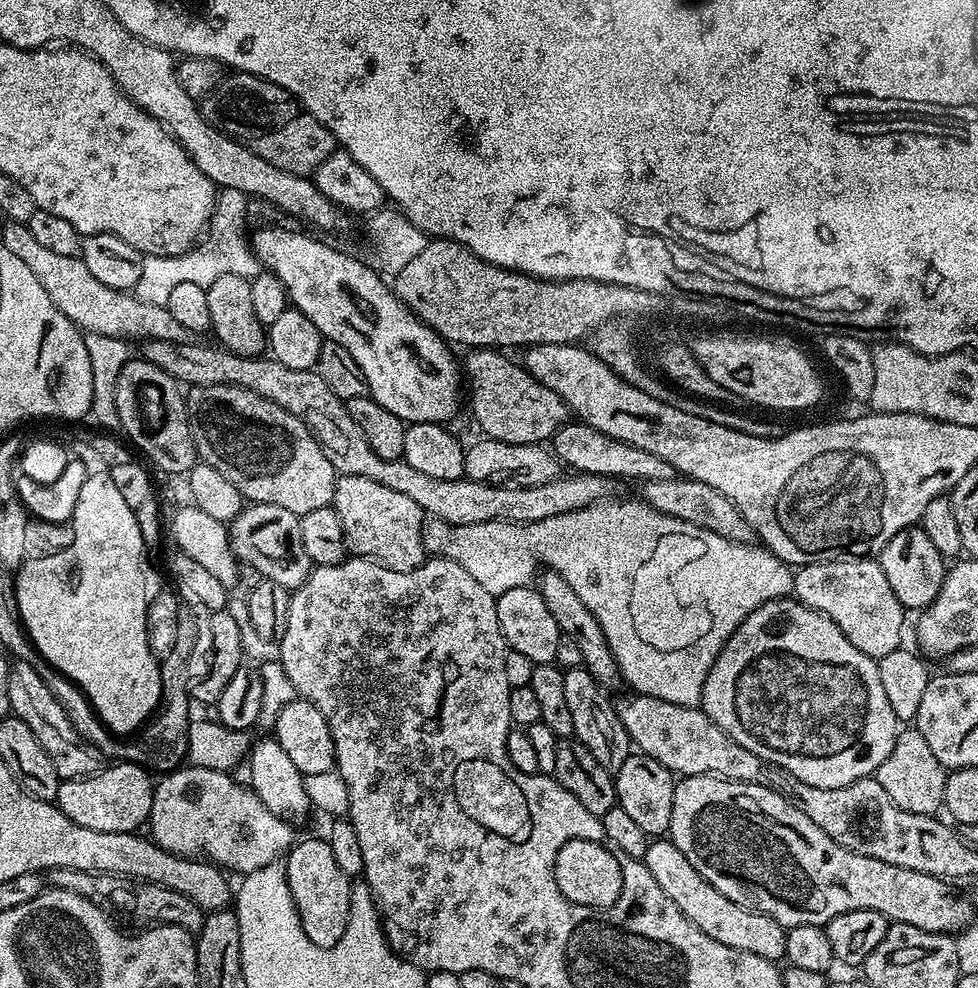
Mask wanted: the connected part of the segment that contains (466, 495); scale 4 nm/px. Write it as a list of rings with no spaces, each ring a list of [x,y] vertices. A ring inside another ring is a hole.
[[[145,339],[142,346],[144,346],[143,359],[173,376],[181,385],[237,384],[246,390],[254,390],[254,394],[282,406],[282,410],[290,410],[290,414],[297,416],[312,431],[318,446],[322,446],[326,458],[330,458],[330,466],[334,466],[334,470],[340,476],[370,478],[370,482],[390,486],[390,490],[398,490],[398,494],[406,494],[406,498],[418,502],[420,509],[432,520],[440,520],[444,524],[470,526],[491,520],[511,524],[533,524],[546,518],[554,518],[558,514],[582,510],[613,495],[613,481],[606,476],[595,476],[585,472],[561,474],[542,486],[525,488],[487,484],[467,478],[462,480],[430,478],[430,474],[421,474],[419,470],[414,470],[414,466],[410,466],[403,458],[398,460],[378,458],[378,454],[370,450],[370,442],[362,438],[362,430],[358,430],[354,418],[350,418],[347,403],[340,400],[338,394],[334,394],[334,390],[330,390],[330,386],[326,386],[326,382],[322,382],[322,378],[314,370],[311,372],[290,370],[290,366],[282,366],[282,362],[265,358],[263,355],[236,356],[221,346],[211,348],[207,342],[180,345]]]

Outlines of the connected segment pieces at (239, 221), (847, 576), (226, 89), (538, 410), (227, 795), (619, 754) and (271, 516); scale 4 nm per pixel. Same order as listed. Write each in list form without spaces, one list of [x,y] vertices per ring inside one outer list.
[[[219,189],[216,205],[212,207],[212,219],[203,239],[177,256],[145,256],[134,295],[153,306],[168,307],[170,293],[185,282],[194,282],[208,289],[216,279],[222,278],[222,274],[238,274],[238,278],[255,280],[262,271],[262,265],[250,243],[248,204],[250,198],[242,190]]]
[[[872,558],[827,560],[817,564],[801,564],[794,572],[794,596],[800,603],[822,613],[862,654],[879,662],[890,650],[901,647],[904,636],[904,609],[894,598],[882,566]]]
[[[233,71],[228,75],[225,75],[220,84],[211,89],[198,104],[200,113],[219,132],[234,137],[245,148],[258,154],[258,158],[266,158],[270,166],[278,166],[278,170],[286,170],[295,176],[311,177],[318,170],[318,166],[322,166],[322,162],[326,162],[326,158],[330,158],[330,154],[337,151],[336,139],[329,128],[322,126],[322,122],[318,122],[318,118],[306,111],[282,86],[249,72]]]
[[[478,348],[467,353],[468,357],[462,360],[462,368],[468,376],[472,379],[472,416],[476,419],[476,424],[481,428],[483,435],[489,440],[497,440],[498,442],[510,442],[511,444],[544,444],[551,441],[552,435],[570,420],[570,409],[568,404],[557,394],[550,386],[542,386],[542,382],[538,382],[538,378],[534,378],[528,373],[528,369],[521,366],[519,363],[511,364],[507,360],[503,351],[494,348]]]
[[[181,766],[175,772],[165,775],[161,779],[164,781],[161,784],[159,781],[152,789],[152,809],[146,821],[147,827],[152,827],[150,839],[159,848],[173,852],[175,856],[207,858],[229,873],[247,874],[262,870],[262,866],[267,864],[277,863],[294,843],[293,825],[270,814],[270,810],[262,806],[262,798],[258,798],[256,791],[247,783],[239,784],[230,777],[228,772],[195,766]]]
[[[583,666],[567,669],[564,681],[566,702],[570,702],[570,718],[574,718],[575,739],[581,740],[586,750],[590,750],[590,754],[594,754],[594,758],[598,758],[598,762],[602,762],[608,772],[616,773],[630,754],[630,741],[613,701],[608,701],[607,694],[600,689],[603,688],[601,681],[595,680]]]
[[[249,503],[228,524],[228,537],[240,564],[254,566],[263,579],[278,582],[278,586],[294,590],[312,573],[314,565],[302,543],[300,517],[290,510],[282,510],[282,506]]]

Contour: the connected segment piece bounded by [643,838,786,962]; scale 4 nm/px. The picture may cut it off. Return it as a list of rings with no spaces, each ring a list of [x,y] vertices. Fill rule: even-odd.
[[[656,838],[649,843],[646,854],[643,858],[646,870],[654,877],[654,882],[690,918],[702,934],[710,934],[714,942],[722,942],[722,946],[734,946],[734,950],[742,950],[750,954],[758,954],[762,958],[773,962],[784,960],[786,950],[786,930],[774,918],[770,918],[761,912],[754,912],[750,908],[742,907],[738,902],[730,902],[722,890],[714,890],[694,866],[690,866],[690,858],[678,850],[678,846],[672,844],[671,839]]]

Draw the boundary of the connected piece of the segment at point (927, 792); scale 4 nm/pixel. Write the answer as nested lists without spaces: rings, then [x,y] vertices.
[[[914,726],[908,728],[897,735],[894,742],[894,750],[890,750],[890,758],[878,766],[874,774],[874,779],[880,783],[882,790],[890,794],[894,801],[894,806],[902,810],[910,810],[910,814],[926,814],[927,816],[936,816],[944,806],[944,791],[946,790],[946,778],[948,772],[934,758],[934,750],[930,750],[926,738]]]

